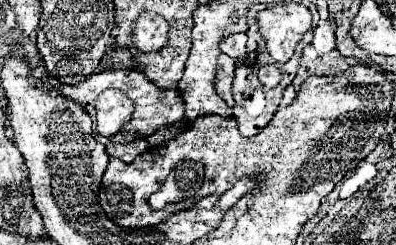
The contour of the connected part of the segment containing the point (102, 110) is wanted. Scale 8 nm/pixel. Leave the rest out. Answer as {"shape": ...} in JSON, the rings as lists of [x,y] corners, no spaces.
{"shape":[[[107,89],[97,98],[97,133],[103,137],[113,137],[121,133],[133,117],[133,101],[120,90]]]}

